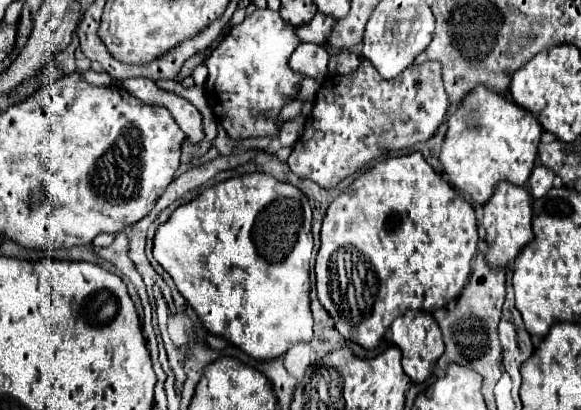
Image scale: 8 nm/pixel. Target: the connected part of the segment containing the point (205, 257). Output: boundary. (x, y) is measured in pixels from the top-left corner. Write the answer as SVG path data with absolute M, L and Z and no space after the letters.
M250 173L250 175L232 177L228 181L222 181L214 187L206 189L194 201L180 205L170 215L170 219L158 227L158 233L154 237L154 259L174 279L180 295L196 311L196 315L200 317L200 321L204 323L204 327L210 333L232 341L234 345L238 345L242 351L246 351L250 357L254 357L258 361L270 361L270 359L284 355L296 343L306 343L312 339L312 313L310 313L310 297L308 297L308 293L310 293L310 255L312 255L310 229L312 229L312 209L310 209L306 195L298 187L294 187L290 183L282 183L266 173Z

